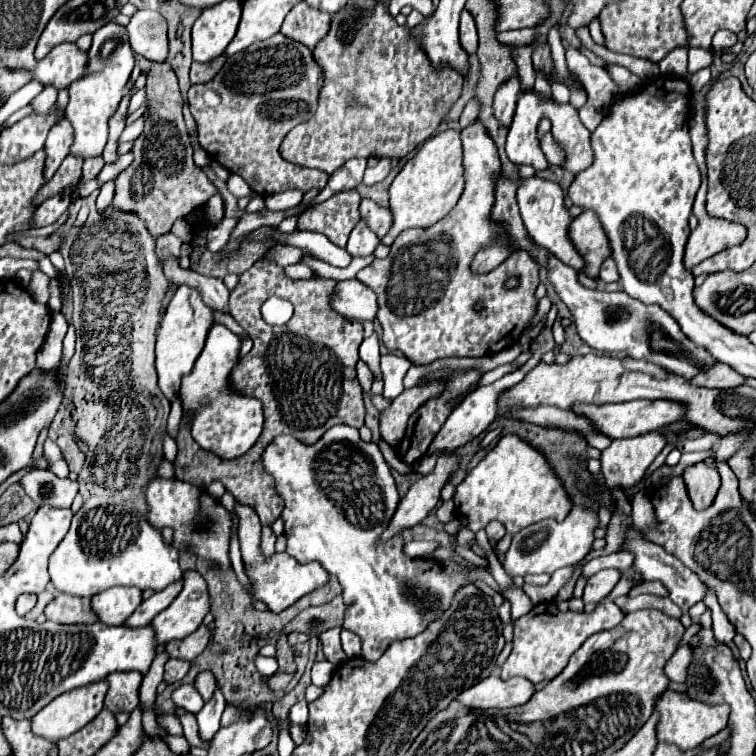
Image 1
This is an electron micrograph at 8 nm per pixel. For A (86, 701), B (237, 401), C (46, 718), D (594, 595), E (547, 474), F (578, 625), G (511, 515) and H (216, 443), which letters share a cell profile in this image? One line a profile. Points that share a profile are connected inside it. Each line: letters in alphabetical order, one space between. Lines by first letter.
A C
B H
D
E G
F

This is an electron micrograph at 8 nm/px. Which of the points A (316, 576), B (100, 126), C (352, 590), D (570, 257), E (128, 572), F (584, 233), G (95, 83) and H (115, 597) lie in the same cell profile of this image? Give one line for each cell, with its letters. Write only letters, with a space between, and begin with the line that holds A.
A
B G
C
D
E
F
H

